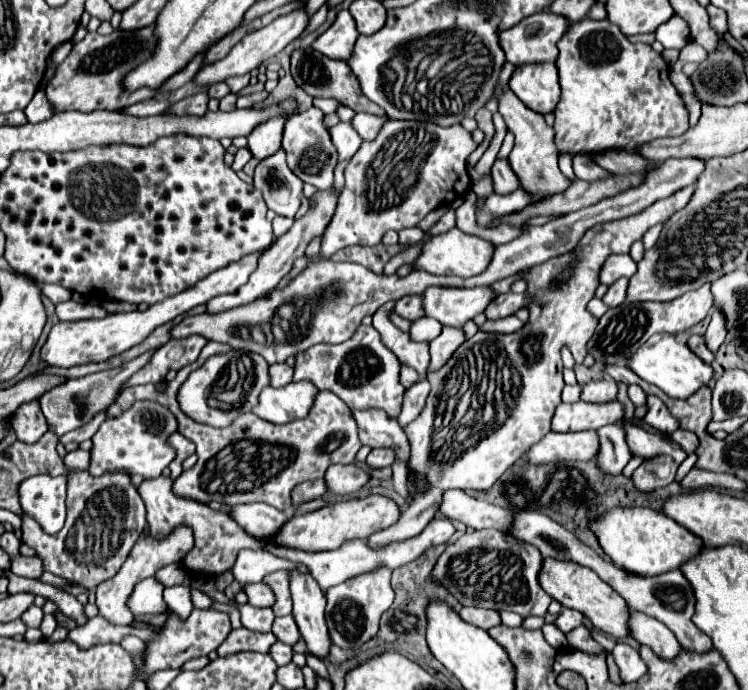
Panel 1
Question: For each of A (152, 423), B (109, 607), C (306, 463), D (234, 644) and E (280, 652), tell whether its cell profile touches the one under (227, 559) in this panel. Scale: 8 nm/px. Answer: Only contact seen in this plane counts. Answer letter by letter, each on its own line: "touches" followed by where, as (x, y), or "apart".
A: touches (153, 477)
B: touches (171, 530)
C: touches (185, 496)
D: apart
E: apart

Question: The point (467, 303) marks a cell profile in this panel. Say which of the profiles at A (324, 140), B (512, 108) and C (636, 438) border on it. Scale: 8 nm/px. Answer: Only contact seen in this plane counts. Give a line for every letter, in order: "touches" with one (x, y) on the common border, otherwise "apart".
A: apart
B: apart
C: apart

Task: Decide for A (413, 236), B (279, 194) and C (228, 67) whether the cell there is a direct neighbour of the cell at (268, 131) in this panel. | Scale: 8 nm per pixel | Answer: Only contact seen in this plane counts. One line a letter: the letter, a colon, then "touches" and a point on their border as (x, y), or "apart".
A: apart
B: touches (269, 156)
C: apart

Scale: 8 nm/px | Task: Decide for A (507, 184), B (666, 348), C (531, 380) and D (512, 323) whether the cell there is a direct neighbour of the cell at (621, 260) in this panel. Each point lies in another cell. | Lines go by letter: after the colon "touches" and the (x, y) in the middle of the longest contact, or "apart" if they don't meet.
A: apart
B: apart
C: touches (605, 262)
D: apart

